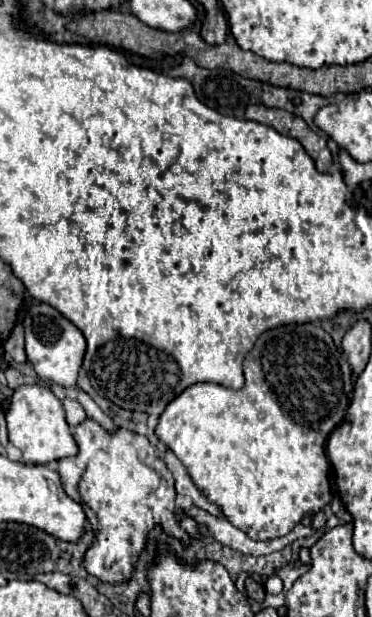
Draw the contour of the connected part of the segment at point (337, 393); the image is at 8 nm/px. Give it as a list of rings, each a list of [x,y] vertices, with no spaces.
[[[287,324],[275,330],[269,330],[259,336],[253,350],[245,356],[245,386],[241,390],[227,390],[225,386],[217,384],[193,384],[189,386],[181,396],[177,396],[161,414],[157,424],[157,436],[159,440],[175,452],[175,456],[185,464],[189,476],[193,478],[195,486],[201,490],[201,494],[215,506],[221,508],[223,516],[237,528],[241,528],[245,534],[249,534],[253,540],[271,540],[285,536],[291,532],[291,528],[301,522],[307,514],[319,512],[323,506],[331,502],[331,490],[329,490],[329,460],[325,454],[325,444],[329,434],[341,424],[345,410],[349,406],[349,392],[347,388],[353,388],[353,372],[349,362],[343,358],[343,354],[335,348],[333,338],[315,324]]]

